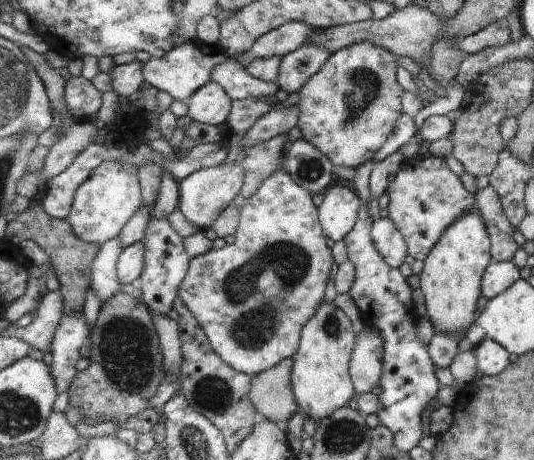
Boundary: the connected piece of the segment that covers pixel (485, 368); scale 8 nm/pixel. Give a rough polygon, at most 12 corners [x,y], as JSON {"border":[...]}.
{"border":[[486,337],[475,347],[479,369],[491,377],[511,365],[508,349]]}

